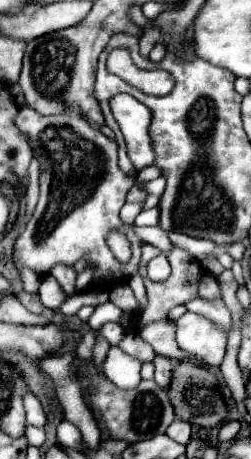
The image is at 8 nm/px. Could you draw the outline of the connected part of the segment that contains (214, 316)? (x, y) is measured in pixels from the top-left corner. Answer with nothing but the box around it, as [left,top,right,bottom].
[186,297,232,331]

